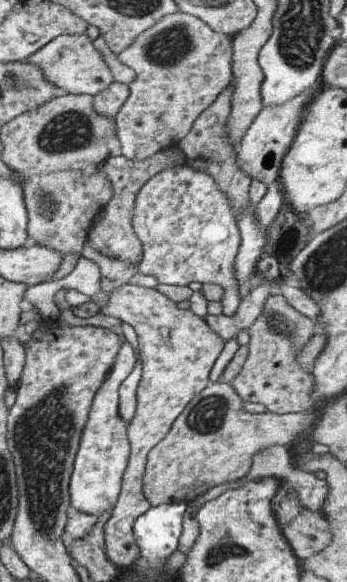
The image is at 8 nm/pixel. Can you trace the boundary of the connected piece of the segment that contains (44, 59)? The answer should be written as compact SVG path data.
M61 34L25 58L23 62L35 64L44 72L44 77L52 85L66 90L69 94L95 96L114 82L114 76L105 63L101 52L93 45L93 41L87 34Z

